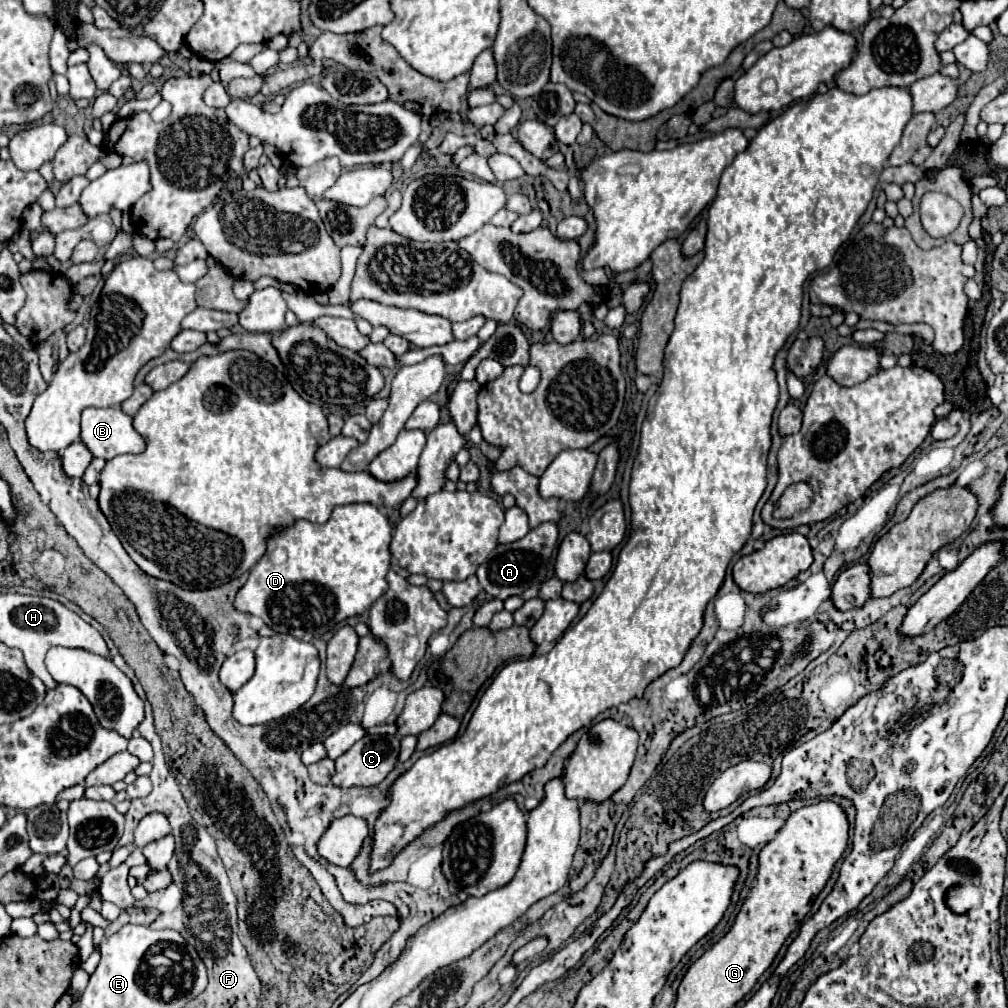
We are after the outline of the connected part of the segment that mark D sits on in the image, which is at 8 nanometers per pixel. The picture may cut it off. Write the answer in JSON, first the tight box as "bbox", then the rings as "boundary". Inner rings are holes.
{"bbox":[234,503,392,637],"boundary":[[[352,503],[352,505],[342,505],[342,507],[336,507],[330,515],[330,519],[326,523],[310,523],[310,521],[304,521],[304,519],[298,519],[294,521],[290,527],[282,527],[282,529],[276,529],[268,541],[266,541],[266,553],[264,557],[250,569],[250,575],[248,575],[248,581],[244,583],[244,587],[236,593],[236,599],[234,599],[234,607],[236,611],[244,611],[244,613],[250,613],[250,615],[256,615],[260,619],[264,619],[264,623],[274,629],[276,633],[294,633],[296,637],[296,631],[310,631],[312,635],[316,637],[322,637],[322,633],[330,631],[334,625],[338,625],[340,621],[348,619],[348,617],[354,617],[354,615],[362,615],[364,611],[368,611],[372,607],[372,603],[386,593],[388,589],[388,583],[386,583],[386,573],[390,569],[390,539],[392,539],[392,527],[388,523],[388,519],[370,503]]]}

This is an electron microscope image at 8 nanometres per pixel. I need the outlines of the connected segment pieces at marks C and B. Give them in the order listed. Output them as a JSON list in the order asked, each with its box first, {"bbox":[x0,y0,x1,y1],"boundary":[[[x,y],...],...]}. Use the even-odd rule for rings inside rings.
[{"bbox":[332,735,400,787],"boundary":[[[366,735],[358,743],[354,743],[344,755],[336,759],[336,771],[332,775],[332,783],[336,787],[370,787],[384,781],[384,777],[394,769],[400,753],[400,737],[398,735]]]},{"bbox":[82,407,146,459],"boundary":[[[120,407],[82,411],[82,443],[94,457],[112,459],[124,453],[142,453],[146,443],[134,431],[132,417],[122,413]]]}]

